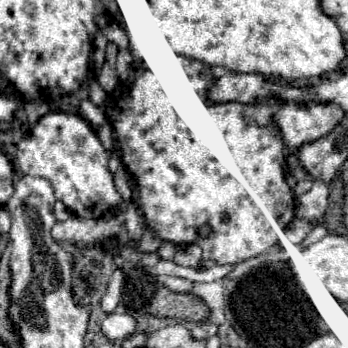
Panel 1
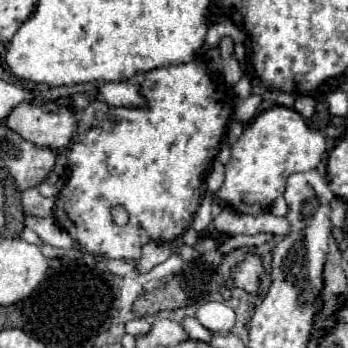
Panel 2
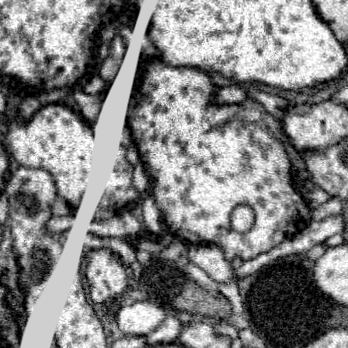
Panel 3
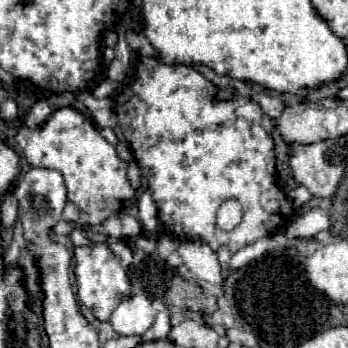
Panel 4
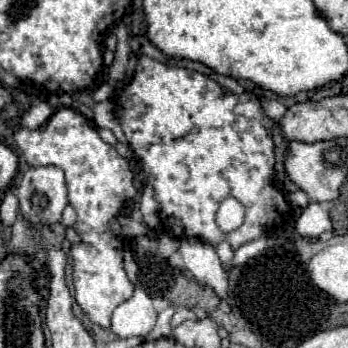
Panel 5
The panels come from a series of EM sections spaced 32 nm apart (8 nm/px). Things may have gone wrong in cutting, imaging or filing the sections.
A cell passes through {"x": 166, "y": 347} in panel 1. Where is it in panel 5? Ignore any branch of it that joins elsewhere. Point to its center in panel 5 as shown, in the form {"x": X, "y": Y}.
{"x": 204, "y": 335}

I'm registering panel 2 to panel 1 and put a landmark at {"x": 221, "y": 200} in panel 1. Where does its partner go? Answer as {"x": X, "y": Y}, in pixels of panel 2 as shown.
{"x": 125, "y": 199}

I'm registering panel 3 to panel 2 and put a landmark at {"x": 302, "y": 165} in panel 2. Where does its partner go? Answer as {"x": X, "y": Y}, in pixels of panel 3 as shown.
{"x": 33, "y": 162}

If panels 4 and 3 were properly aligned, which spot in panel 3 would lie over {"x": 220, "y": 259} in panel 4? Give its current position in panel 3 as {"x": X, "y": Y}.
{"x": 235, "y": 263}

